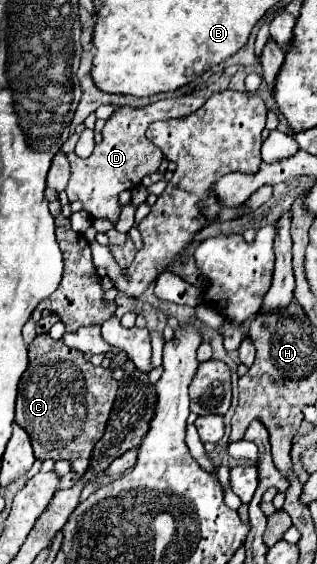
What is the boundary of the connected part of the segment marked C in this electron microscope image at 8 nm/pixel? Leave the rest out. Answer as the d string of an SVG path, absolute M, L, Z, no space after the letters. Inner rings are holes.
M38 334L28 350L30 364L18 388L16 424L28 432L36 458L64 458L72 462L76 472L84 474L94 444L106 430L118 382L108 368L94 366L84 360L82 352L62 346L60 340L52 340L48 334Z

